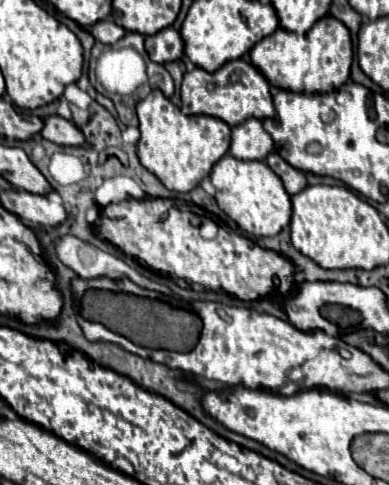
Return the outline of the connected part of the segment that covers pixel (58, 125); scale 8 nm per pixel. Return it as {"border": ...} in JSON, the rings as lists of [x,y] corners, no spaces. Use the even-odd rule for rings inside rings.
{"border":[[[60,115],[44,119],[42,137],[62,147],[86,147],[86,149],[90,147],[84,133],[72,121],[66,121]]]}

